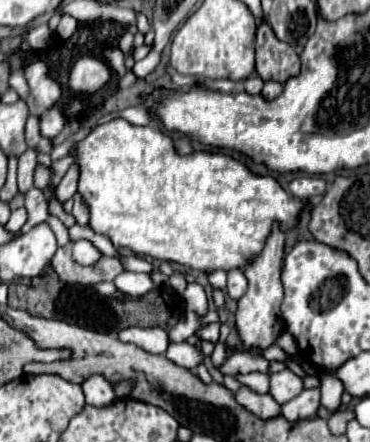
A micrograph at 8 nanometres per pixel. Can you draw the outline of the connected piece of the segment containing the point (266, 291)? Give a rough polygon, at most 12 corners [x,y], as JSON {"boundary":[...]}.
{"boundary":[[272,225],[248,279],[235,328],[246,347],[264,351],[280,321],[286,233]]}

